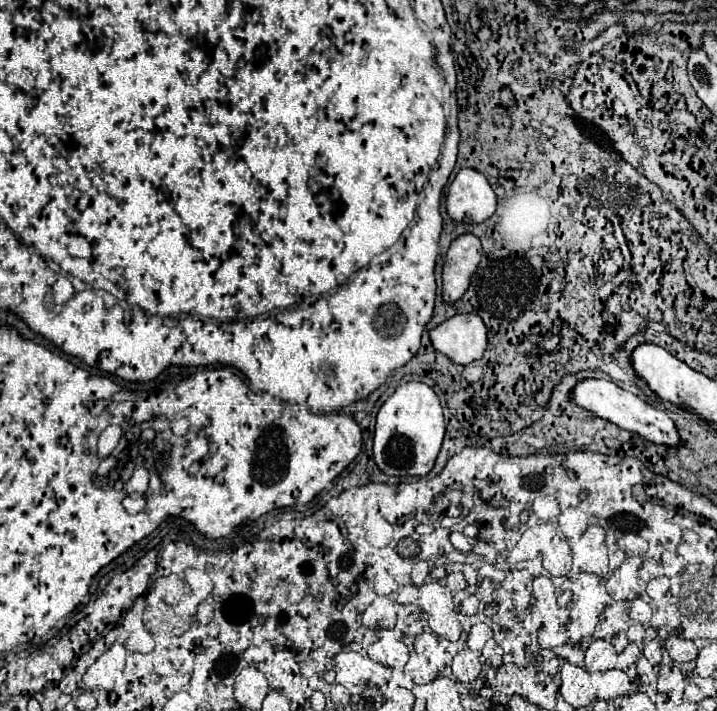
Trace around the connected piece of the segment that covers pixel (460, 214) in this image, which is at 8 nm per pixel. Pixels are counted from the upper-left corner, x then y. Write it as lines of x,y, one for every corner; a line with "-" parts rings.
471,168
459,170
447,192
447,214
457,222
479,224
495,212
495,192
487,178

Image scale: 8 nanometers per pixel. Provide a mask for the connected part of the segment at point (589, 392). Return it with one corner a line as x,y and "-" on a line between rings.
591,378
591,380
579,382
575,386
575,390
573,390
573,402
579,404
581,408
593,412
595,416
599,416
603,420
609,420
609,422
617,424
619,428
641,436
647,442
663,444
663,446
669,446
669,448
683,446
683,440
679,436
679,430
677,430
675,422
669,418
667,412
663,412
659,408
653,408
651,404
643,402
639,396
621,390
617,384
613,384
609,380
593,380

